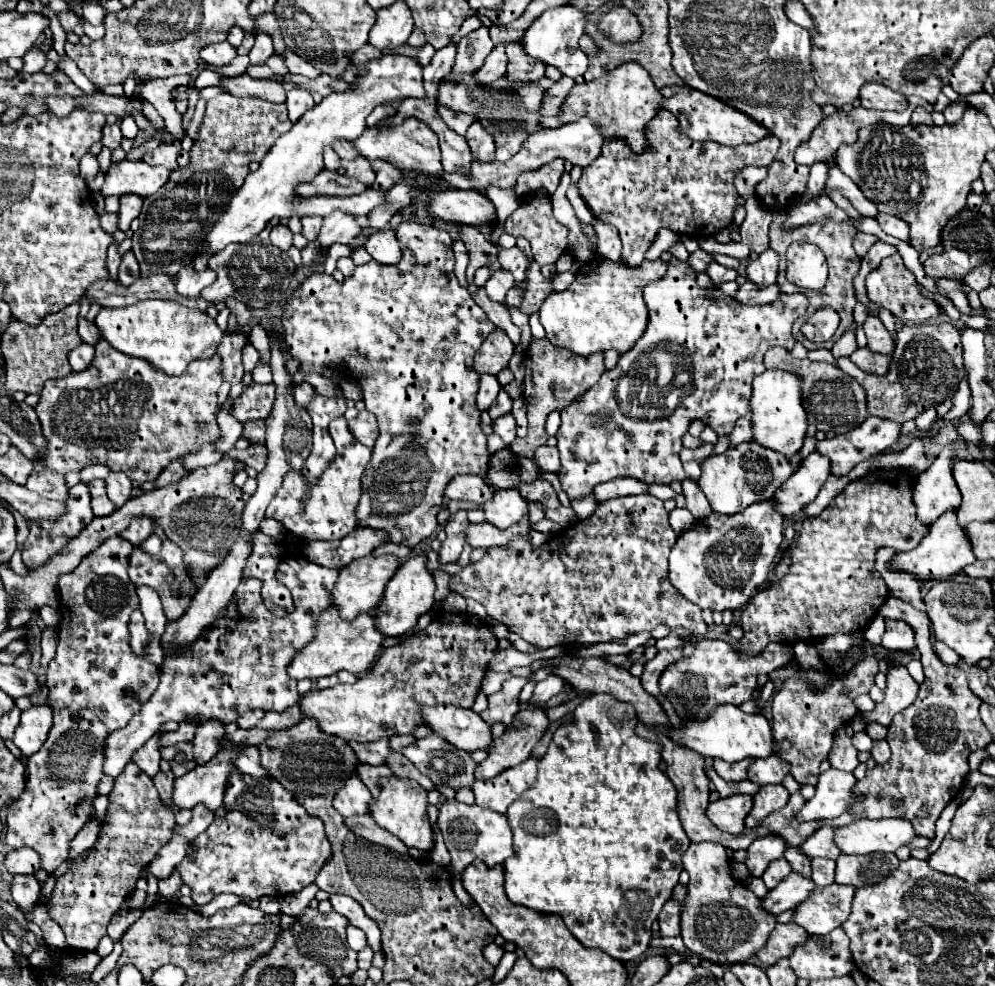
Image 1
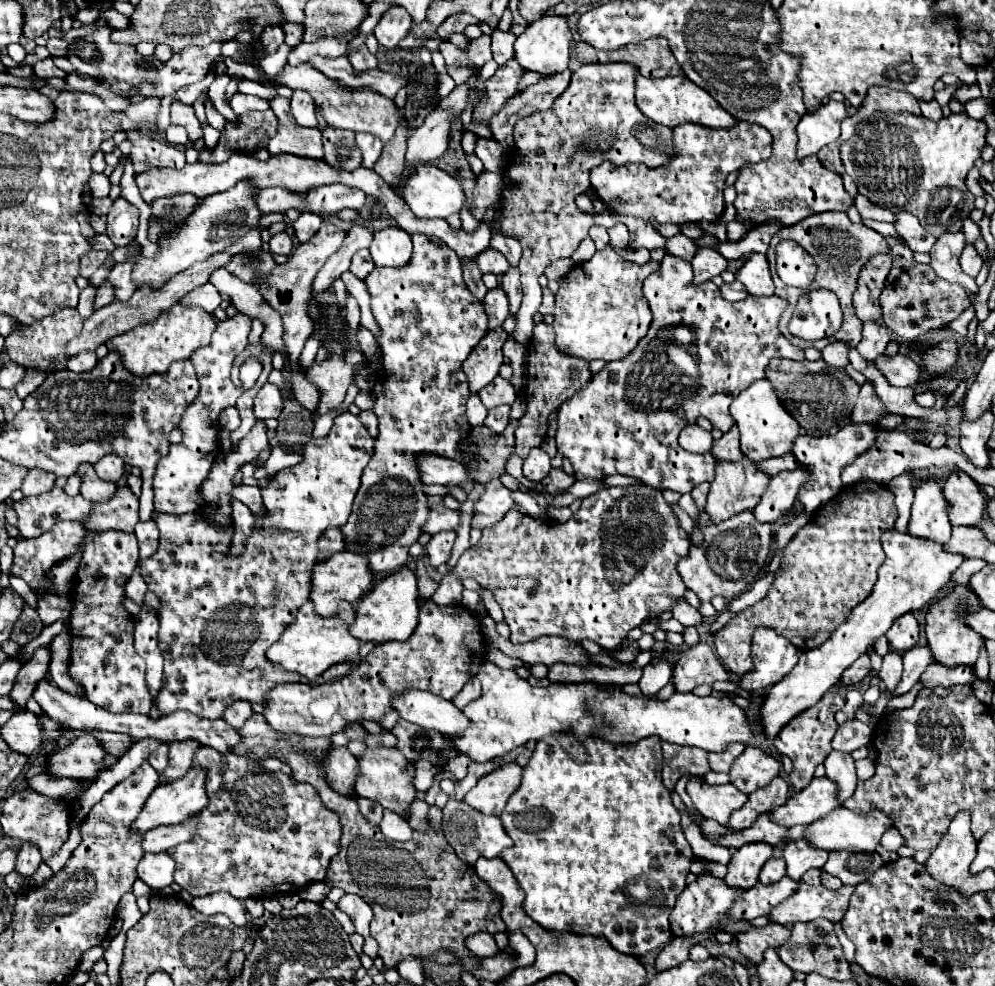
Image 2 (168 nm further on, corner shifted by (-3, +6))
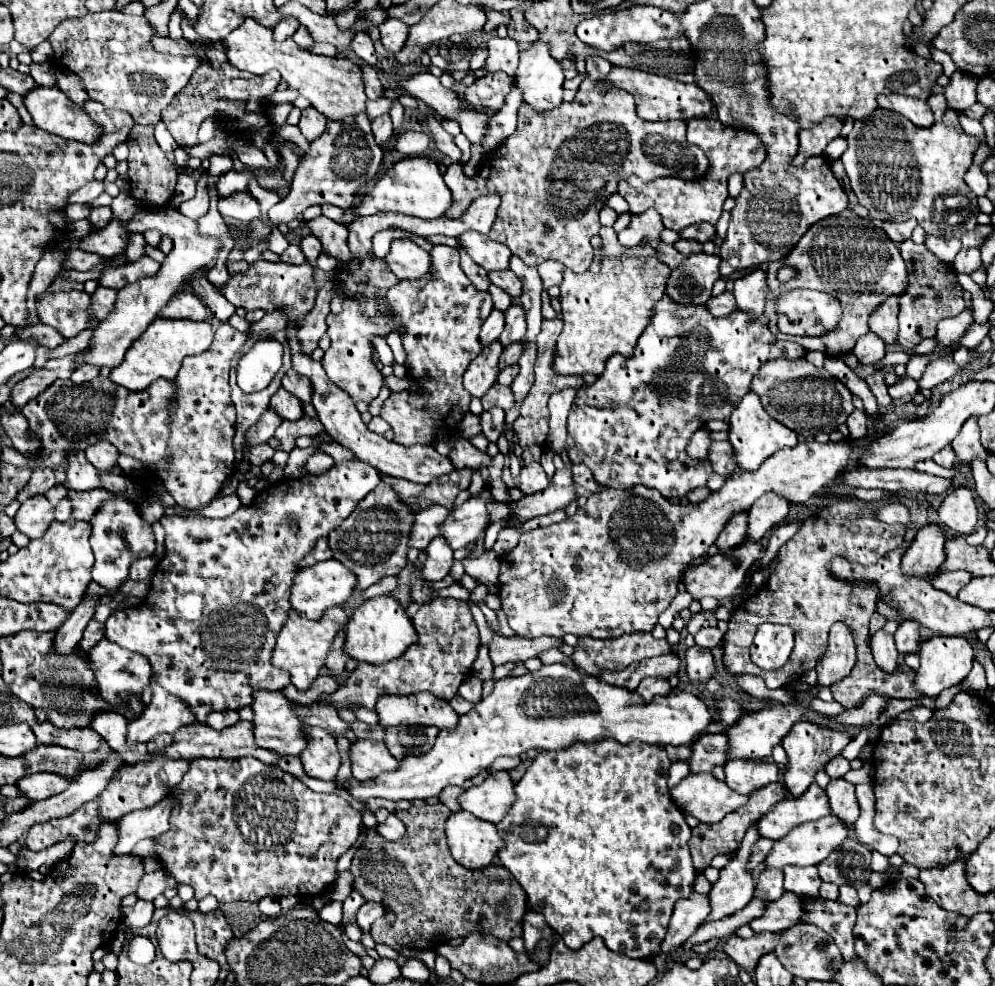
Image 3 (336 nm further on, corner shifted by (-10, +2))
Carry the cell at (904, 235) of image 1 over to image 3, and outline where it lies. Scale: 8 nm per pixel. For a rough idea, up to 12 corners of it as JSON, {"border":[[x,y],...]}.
{"border":[[926,239],[926,245],[936,257],[952,263],[962,249],[960,239]]}

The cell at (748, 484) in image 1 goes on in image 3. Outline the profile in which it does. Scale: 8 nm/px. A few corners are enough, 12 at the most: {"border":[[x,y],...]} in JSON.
{"border":[[736,513],[714,543],[720,553],[744,543],[748,515]]}

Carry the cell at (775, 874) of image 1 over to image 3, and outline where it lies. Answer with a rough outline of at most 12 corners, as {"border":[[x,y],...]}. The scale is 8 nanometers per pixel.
{"border":[[764,869],[754,897],[776,901],[784,893],[782,869]]}

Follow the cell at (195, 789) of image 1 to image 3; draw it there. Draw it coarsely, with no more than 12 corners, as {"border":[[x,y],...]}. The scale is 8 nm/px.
{"border":[[164,799],[154,807],[118,819],[114,855],[168,831],[176,805]]}

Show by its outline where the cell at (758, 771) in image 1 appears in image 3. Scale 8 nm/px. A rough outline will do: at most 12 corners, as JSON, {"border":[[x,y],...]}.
{"border":[[758,759],[726,761],[726,785],[740,795],[778,781],[778,767]]}

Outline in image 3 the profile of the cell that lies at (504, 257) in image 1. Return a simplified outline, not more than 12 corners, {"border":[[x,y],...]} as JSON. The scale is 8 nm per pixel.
{"border":[[512,305],[506,313],[506,327],[498,337],[508,347],[524,337],[524,309]]}

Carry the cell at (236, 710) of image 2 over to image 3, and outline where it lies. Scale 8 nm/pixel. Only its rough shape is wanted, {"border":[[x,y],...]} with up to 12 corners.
{"border":[[212,711],[206,717],[206,725],[218,731],[234,725],[238,713]]}

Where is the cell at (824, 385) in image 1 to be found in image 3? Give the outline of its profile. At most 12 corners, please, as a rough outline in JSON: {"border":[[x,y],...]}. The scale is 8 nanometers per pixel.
{"border":[[806,359],[766,361],[750,391],[778,423],[834,429],[852,393]]}

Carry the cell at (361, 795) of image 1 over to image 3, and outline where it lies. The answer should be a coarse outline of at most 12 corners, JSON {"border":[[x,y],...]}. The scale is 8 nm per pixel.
{"border":[[304,725],[306,775],[334,781],[340,753],[328,731]]}

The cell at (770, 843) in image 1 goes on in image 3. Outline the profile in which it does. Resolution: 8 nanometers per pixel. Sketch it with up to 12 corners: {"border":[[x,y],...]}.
{"border":[[750,825],[738,855],[708,893],[706,921],[724,919],[752,901],[754,881],[744,867],[758,839]]}

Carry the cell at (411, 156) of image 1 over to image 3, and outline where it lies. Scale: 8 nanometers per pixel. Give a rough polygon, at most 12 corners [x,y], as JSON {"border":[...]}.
{"border":[[246,17],[220,39],[236,69],[278,69],[320,113],[366,111],[362,71]]}

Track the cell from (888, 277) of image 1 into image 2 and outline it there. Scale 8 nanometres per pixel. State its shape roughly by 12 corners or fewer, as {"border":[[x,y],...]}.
{"border":[[893,245],[879,301],[897,341],[971,305],[961,285]]}

